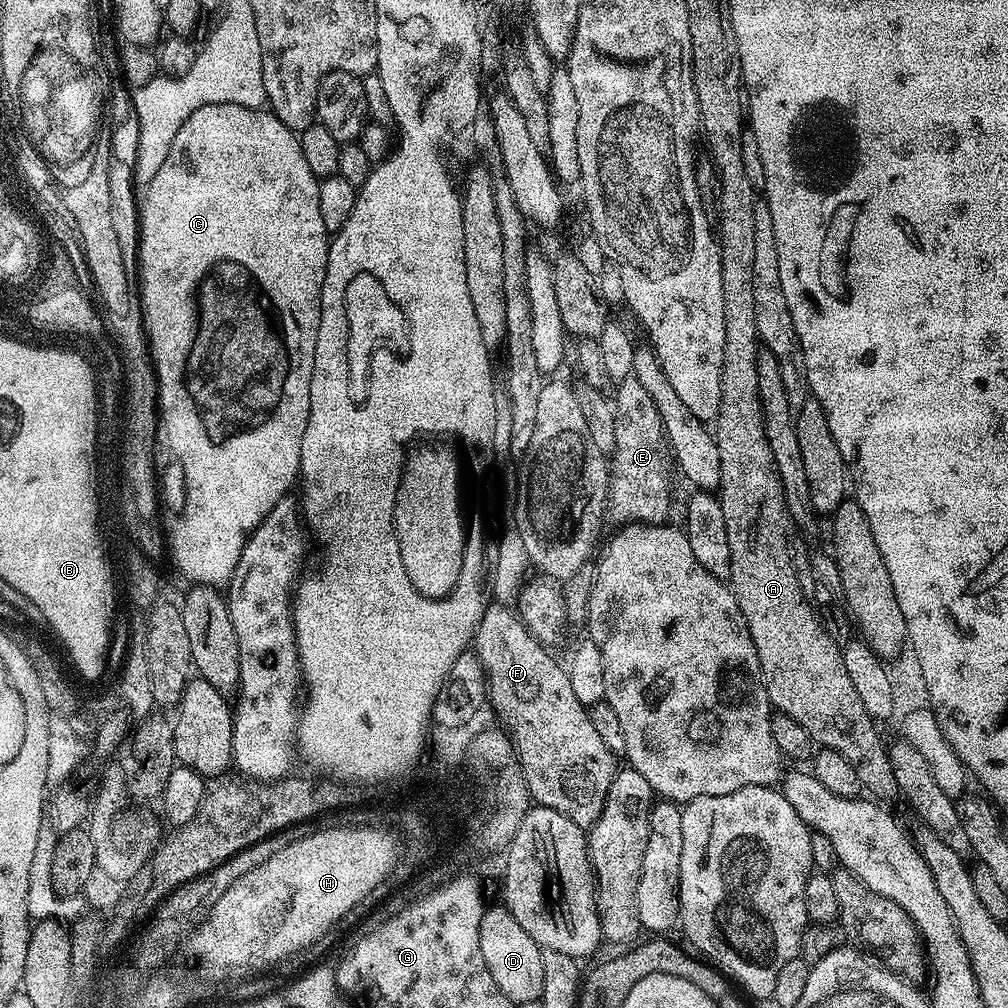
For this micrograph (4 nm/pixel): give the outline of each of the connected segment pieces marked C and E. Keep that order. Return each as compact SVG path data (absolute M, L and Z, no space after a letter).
M211 104L194 110L194 114L182 122L182 130L178 130L174 142L170 142L166 166L154 174L138 204L139 297L152 363L159 380L159 420L168 420L168 436L172 436L176 452L184 456L190 489L188 516L184 516L184 528L180 528L180 536L176 536L176 552L170 560L192 584L227 585L238 566L244 543L277 502L291 493L288 491L292 484L294 488L300 474L302 434L306 434L306 422L310 418L310 378L314 370L314 341L318 338L322 278L326 274L330 243L330 233L322 226L322 214L318 210L319 185L320 180L302 155L299 135L282 126L272 111L237 104Z
M634 375L626 377L626 379L619 381L615 385L616 398L614 396L614 409L616 415L616 428L617 428L617 450L616 453L610 458L610 475L608 477L608 506L606 509L607 515L612 516L618 520L617 523L624 524L627 522L637 522L641 524L662 524L669 519L668 511L672 508L672 470L674 474L674 459L673 453L669 449L668 436L664 433L663 420L660 414L658 414L658 407L655 405L652 398L650 398L649 392L645 387L638 382L638 378Z

